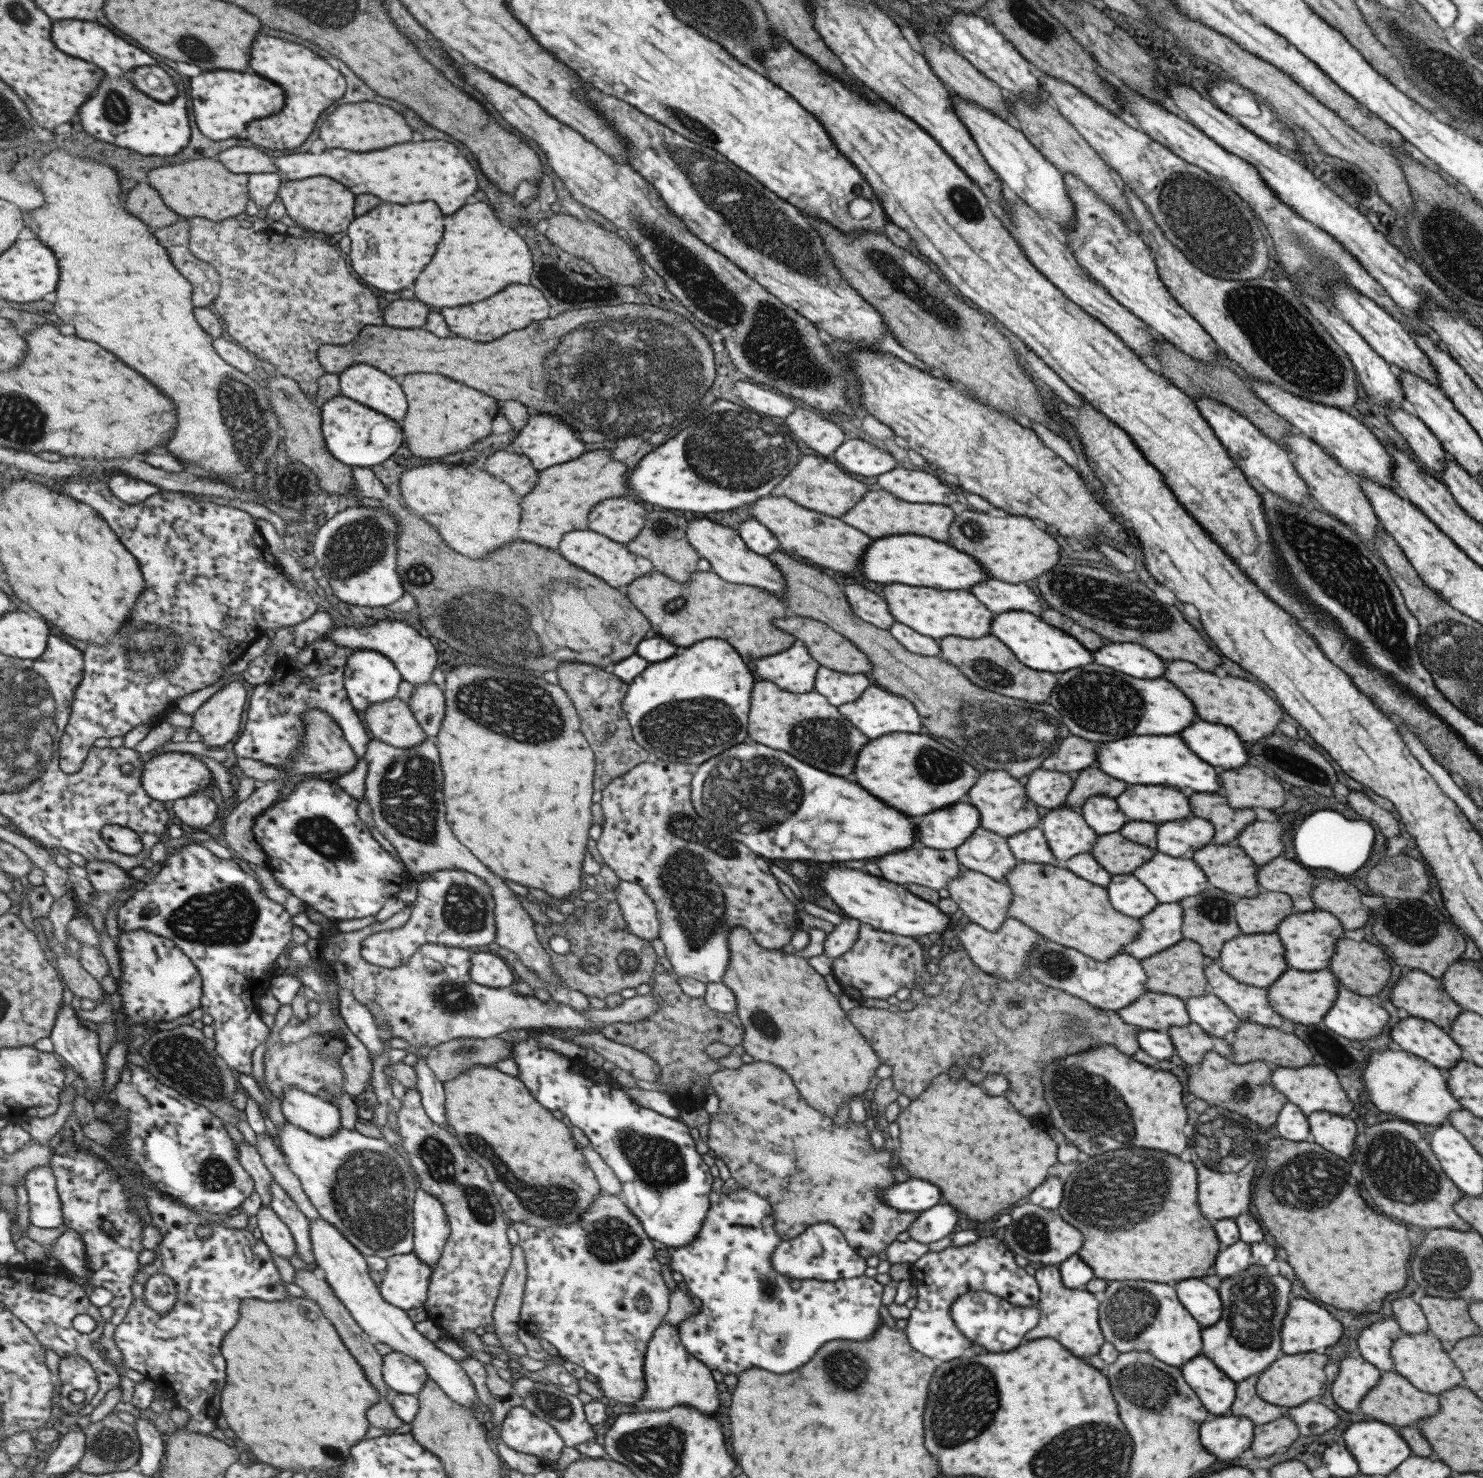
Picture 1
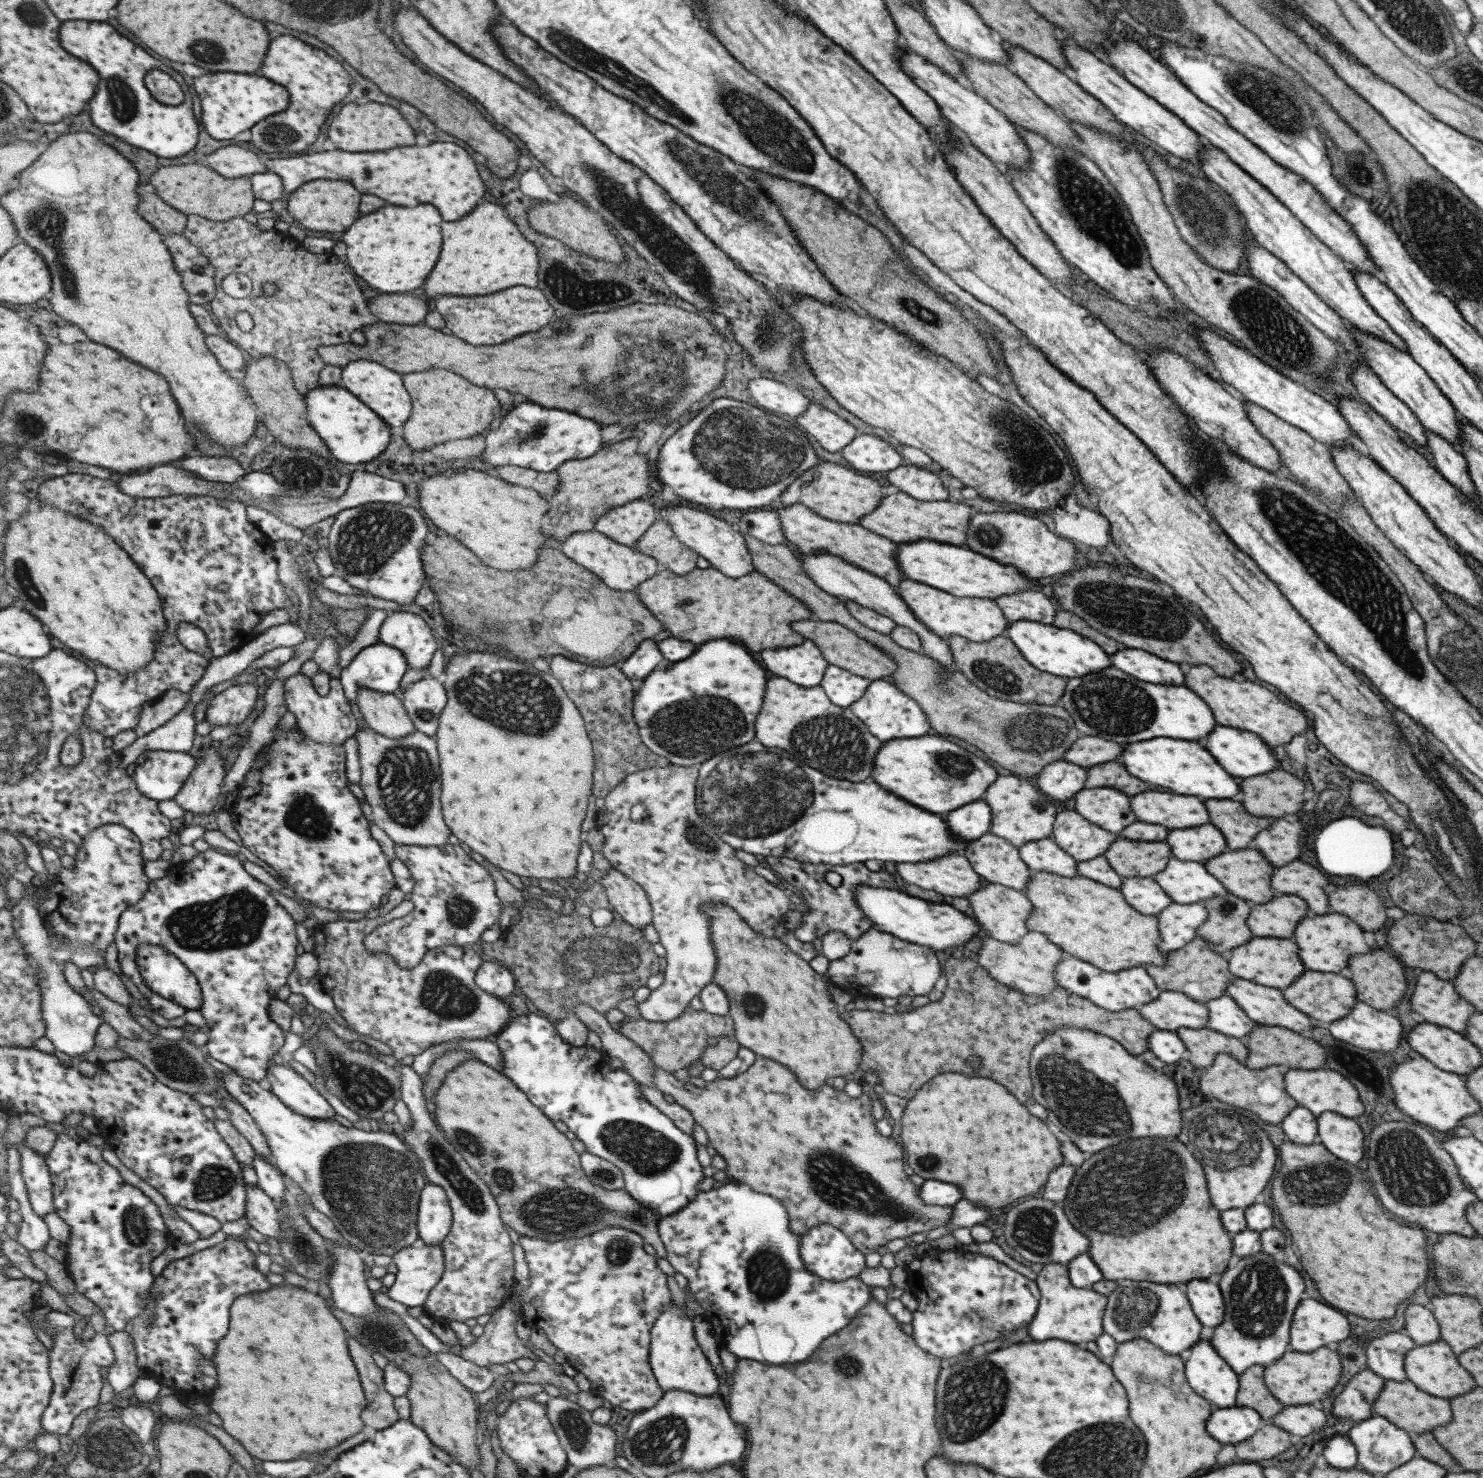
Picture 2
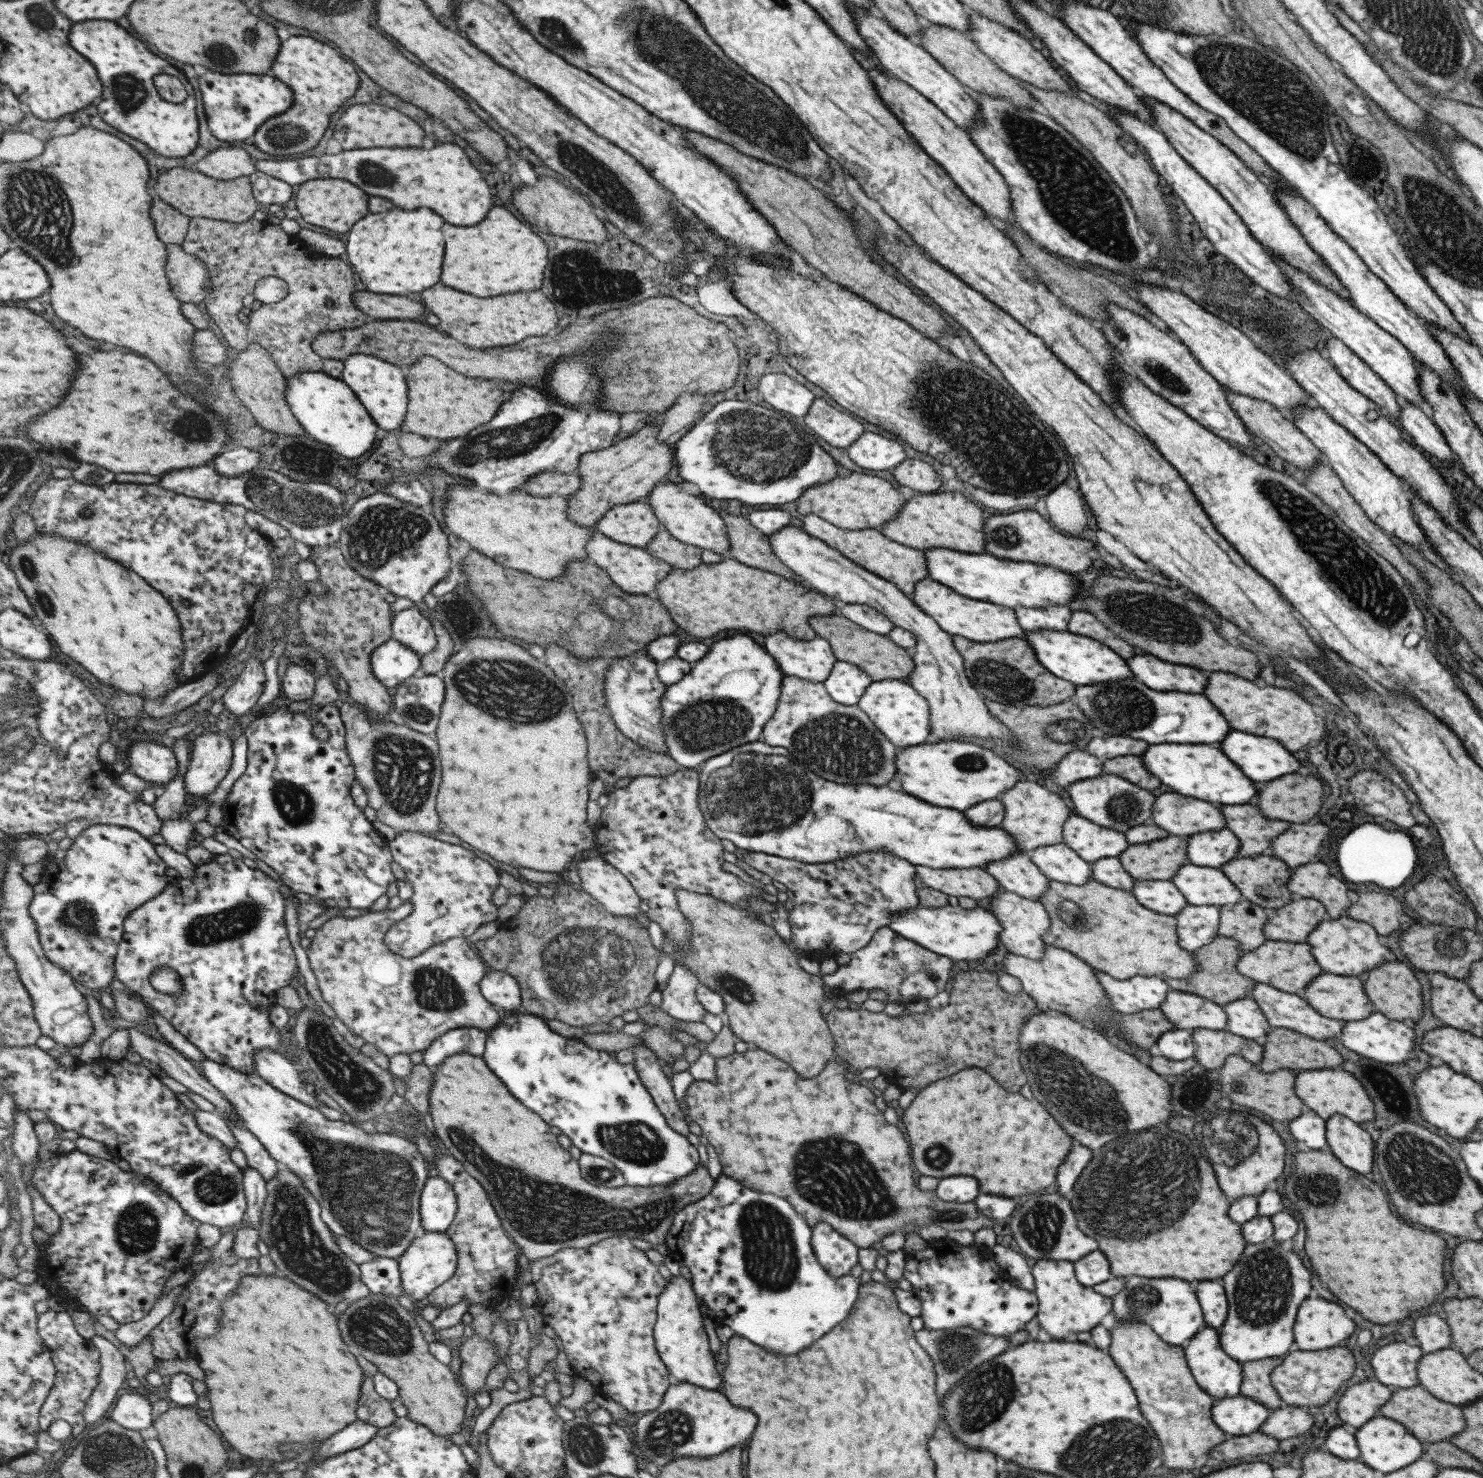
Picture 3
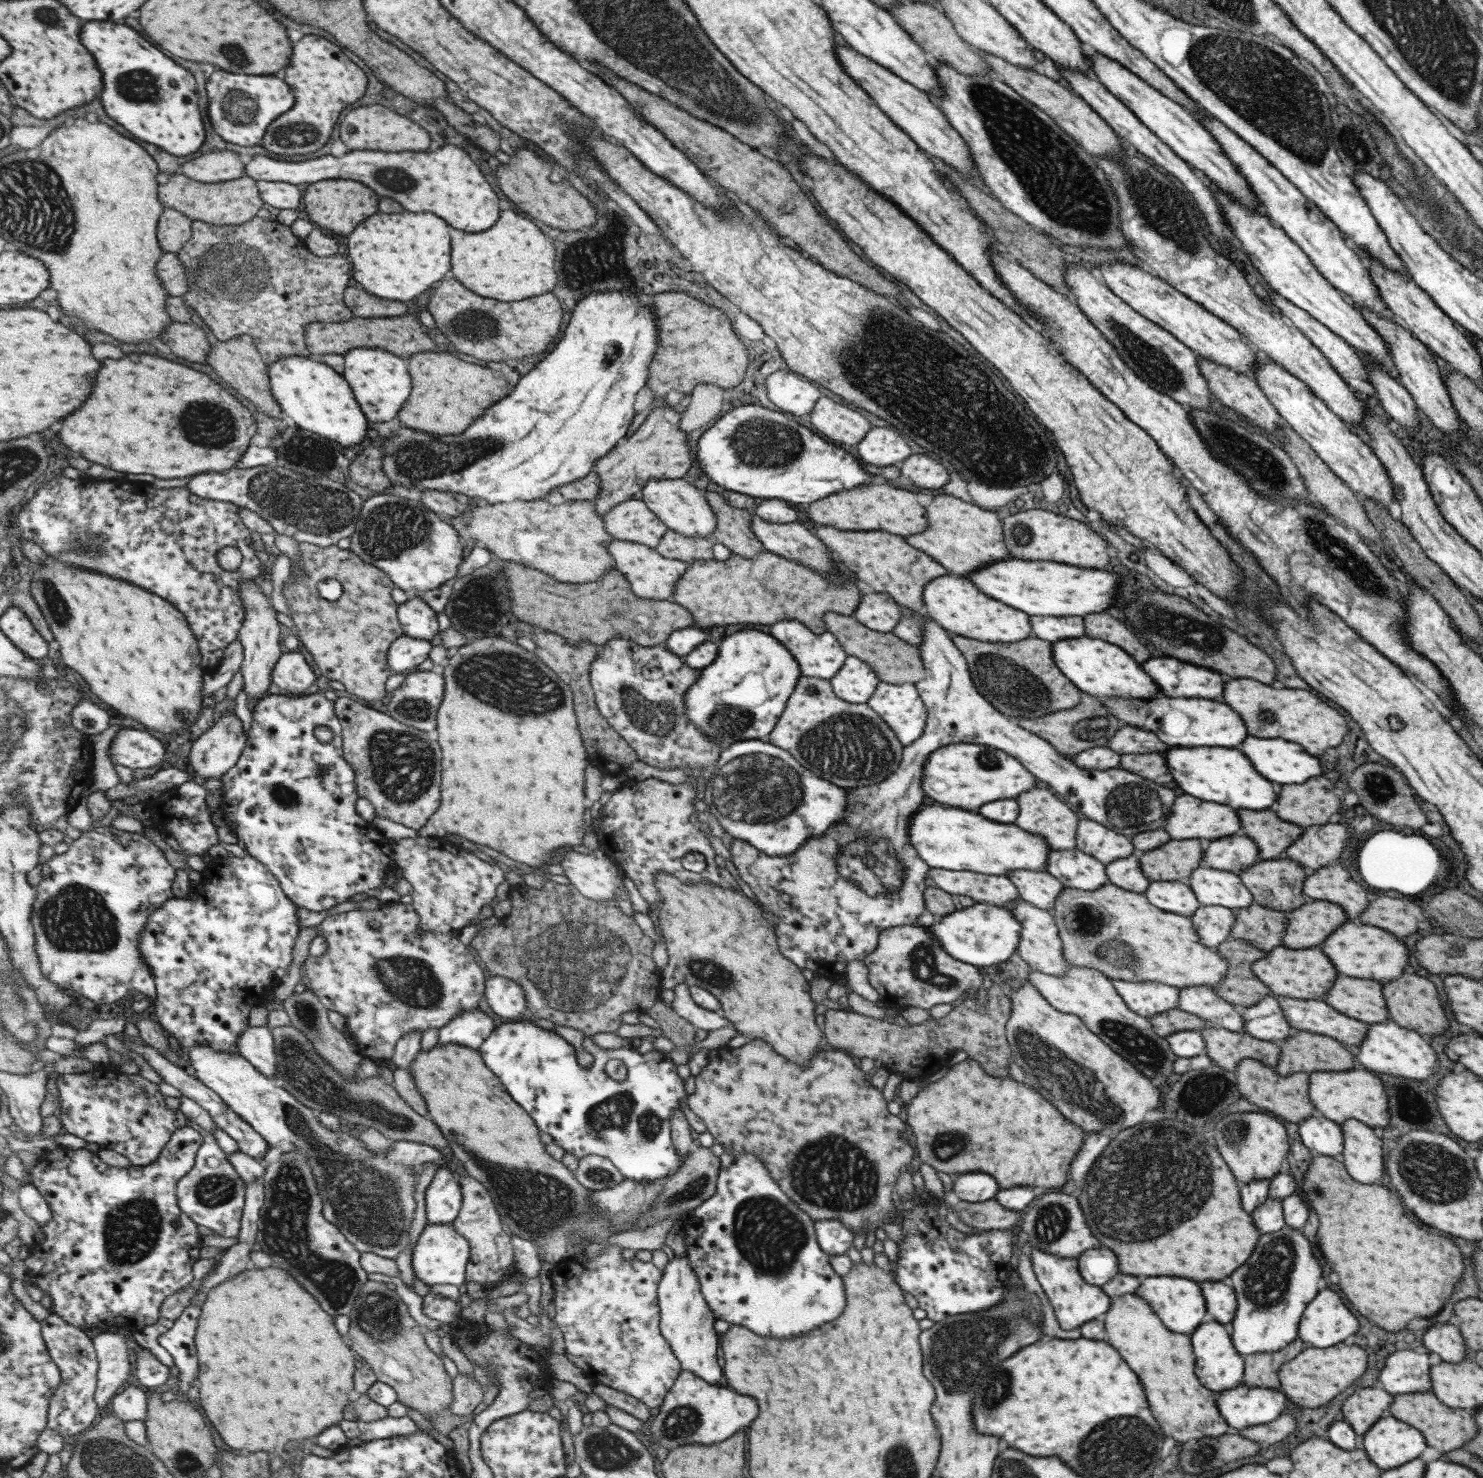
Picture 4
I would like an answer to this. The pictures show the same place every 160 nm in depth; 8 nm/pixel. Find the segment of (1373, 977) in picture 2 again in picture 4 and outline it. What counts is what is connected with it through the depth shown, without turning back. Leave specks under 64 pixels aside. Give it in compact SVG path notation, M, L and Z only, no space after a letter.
M1403 974L1401 980L1393 980L1382 986L1382 992L1389 1019L1397 1026L1413 1030L1426 1038L1441 1035L1449 1028L1449 1022L1443 1012L1437 990L1429 980L1415 976L1415 974Z

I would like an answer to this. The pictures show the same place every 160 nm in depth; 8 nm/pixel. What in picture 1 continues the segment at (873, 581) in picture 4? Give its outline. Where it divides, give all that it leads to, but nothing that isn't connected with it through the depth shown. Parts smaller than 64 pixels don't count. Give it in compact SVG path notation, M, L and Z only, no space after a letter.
M767 496L754 500L749 517L769 528L781 545L781 550L829 572L858 572L861 554L864 554L865 548L871 542L869 536L857 532L851 526L845 526L841 520L811 512L785 496Z

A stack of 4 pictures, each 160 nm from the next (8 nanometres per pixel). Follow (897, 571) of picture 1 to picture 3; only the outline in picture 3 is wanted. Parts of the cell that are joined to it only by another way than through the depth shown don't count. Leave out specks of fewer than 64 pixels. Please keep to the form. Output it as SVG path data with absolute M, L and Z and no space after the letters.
M930 548L924 552L927 572L931 580L944 584L953 592L970 599L982 600L1010 609L1016 606L1041 608L1054 604L1066 605L1079 594L1081 579L1073 573L1025 561L1000 559L987 552L969 554L948 548Z

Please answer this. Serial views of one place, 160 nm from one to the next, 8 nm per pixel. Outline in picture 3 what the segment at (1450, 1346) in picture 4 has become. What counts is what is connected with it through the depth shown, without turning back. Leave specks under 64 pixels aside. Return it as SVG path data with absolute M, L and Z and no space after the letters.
M1421 1316L1413 1326L1415 1344L1423 1353L1435 1352L1452 1346L1450 1328L1437 1316Z

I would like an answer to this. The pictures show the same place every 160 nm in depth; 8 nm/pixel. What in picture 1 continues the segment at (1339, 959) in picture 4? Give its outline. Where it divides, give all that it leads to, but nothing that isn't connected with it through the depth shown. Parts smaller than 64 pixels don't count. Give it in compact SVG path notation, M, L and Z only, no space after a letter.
M1316 908L1291 913L1291 916L1287 916L1281 922L1281 926L1277 926L1277 934L1285 946L1287 966L1303 970L1303 972L1311 972L1311 970L1327 969L1327 962L1335 950L1335 942L1343 938L1343 928L1330 912Z

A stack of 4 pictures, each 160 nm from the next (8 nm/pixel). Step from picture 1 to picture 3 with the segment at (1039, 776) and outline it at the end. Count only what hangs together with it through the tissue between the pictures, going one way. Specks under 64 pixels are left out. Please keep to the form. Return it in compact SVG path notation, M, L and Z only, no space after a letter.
M1085 750L1069 752L1065 755L1053 771L1053 782L1066 790L1069 784L1077 781L1095 778L1100 774L1103 761L1096 756L1087 754Z

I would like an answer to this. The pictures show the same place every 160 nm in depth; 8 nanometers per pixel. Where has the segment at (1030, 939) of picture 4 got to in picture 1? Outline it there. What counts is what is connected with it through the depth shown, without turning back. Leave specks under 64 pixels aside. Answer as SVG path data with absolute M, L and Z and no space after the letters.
M963 868L960 876L950 880L945 889L949 898L971 923L978 924L989 932L997 930L1009 917L1008 906L1013 896L1012 890L1005 883L997 882L980 872Z

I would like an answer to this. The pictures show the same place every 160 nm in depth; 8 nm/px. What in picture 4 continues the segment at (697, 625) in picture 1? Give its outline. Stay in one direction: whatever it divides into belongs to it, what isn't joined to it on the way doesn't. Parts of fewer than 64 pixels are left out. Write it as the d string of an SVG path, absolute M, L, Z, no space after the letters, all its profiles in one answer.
M763 550L752 559L731 554L724 561L696 560L678 582L671 600L691 610L701 626L773 624L795 618L811 632L824 633L826 626L822 616L826 612L851 615L860 597L854 581L843 586L826 582L826 578L813 569Z

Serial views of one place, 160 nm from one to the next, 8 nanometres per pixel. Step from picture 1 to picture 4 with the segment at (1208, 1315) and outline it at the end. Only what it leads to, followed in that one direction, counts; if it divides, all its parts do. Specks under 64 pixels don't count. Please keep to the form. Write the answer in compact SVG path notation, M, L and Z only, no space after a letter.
M1201 1282L1207 1318L1227 1327L1236 1311L1236 1299L1229 1282Z

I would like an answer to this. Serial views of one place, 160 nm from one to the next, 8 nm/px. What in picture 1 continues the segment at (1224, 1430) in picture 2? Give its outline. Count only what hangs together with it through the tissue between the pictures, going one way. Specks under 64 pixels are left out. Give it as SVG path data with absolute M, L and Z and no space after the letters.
M1211 1416L1198 1430L1201 1446L1219 1462L1229 1462L1250 1448L1254 1424L1246 1416Z

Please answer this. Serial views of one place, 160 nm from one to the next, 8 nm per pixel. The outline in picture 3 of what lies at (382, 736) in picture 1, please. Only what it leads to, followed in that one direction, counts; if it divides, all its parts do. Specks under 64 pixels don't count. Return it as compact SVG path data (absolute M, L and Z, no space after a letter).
M339 546L312 547L312 558L320 570L320 582L328 589L326 597L305 593L300 600L298 626L304 634L304 647L320 653L330 661L349 684L350 696L378 716L394 708L393 691L377 680L372 655L382 644L393 639L394 612L385 600L377 581L357 572Z

